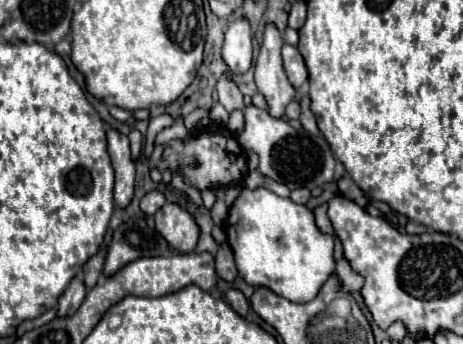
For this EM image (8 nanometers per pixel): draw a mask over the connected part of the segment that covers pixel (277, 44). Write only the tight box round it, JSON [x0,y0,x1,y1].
[256,24,294,118]

